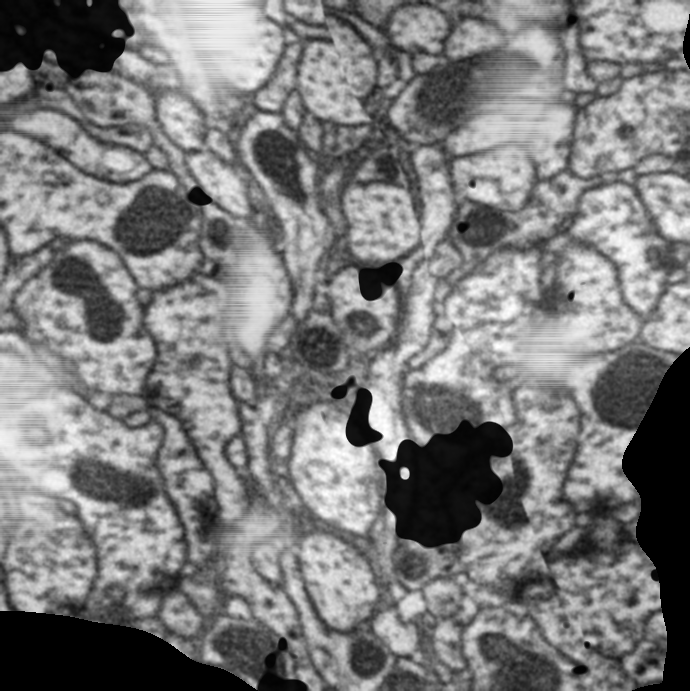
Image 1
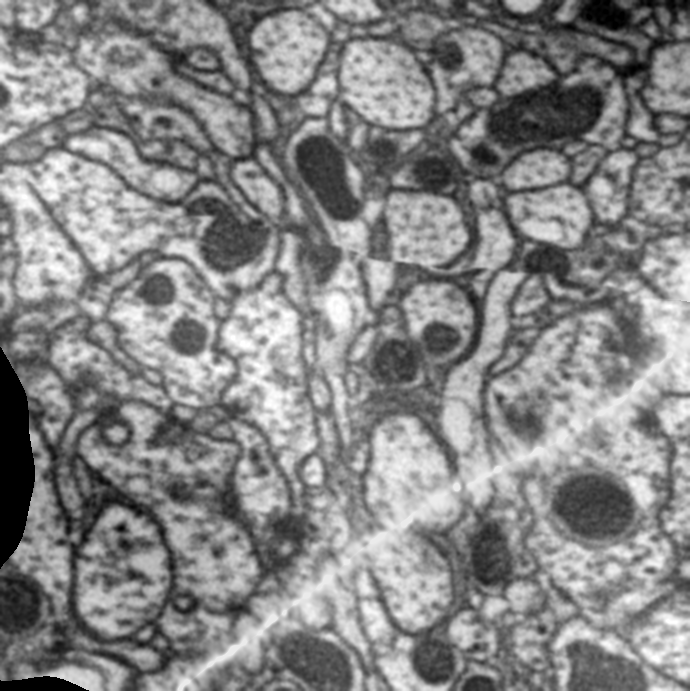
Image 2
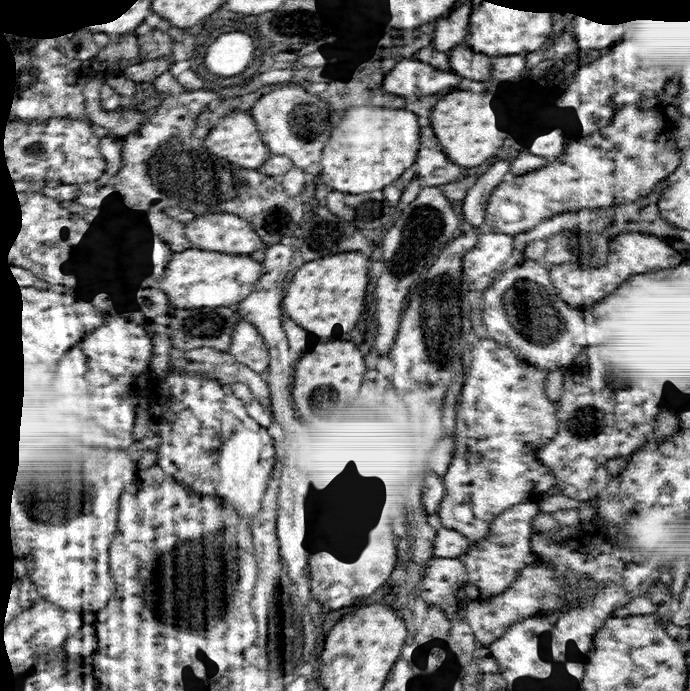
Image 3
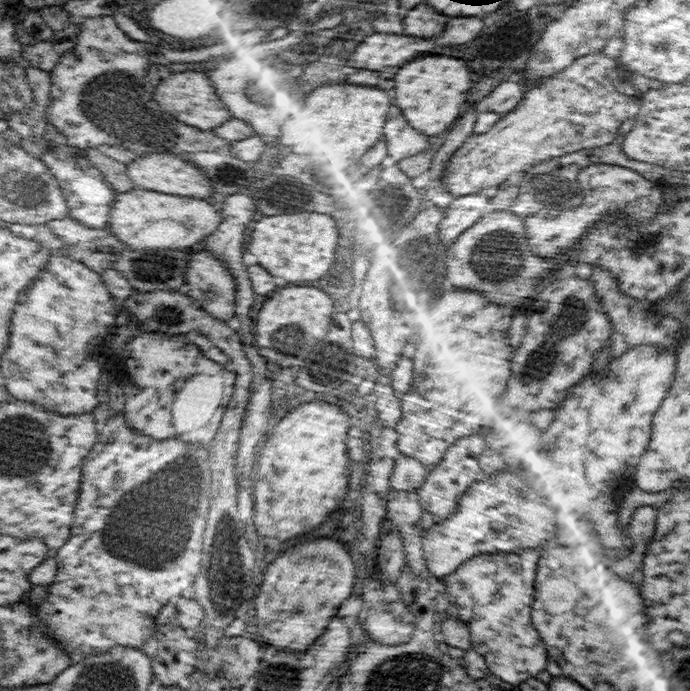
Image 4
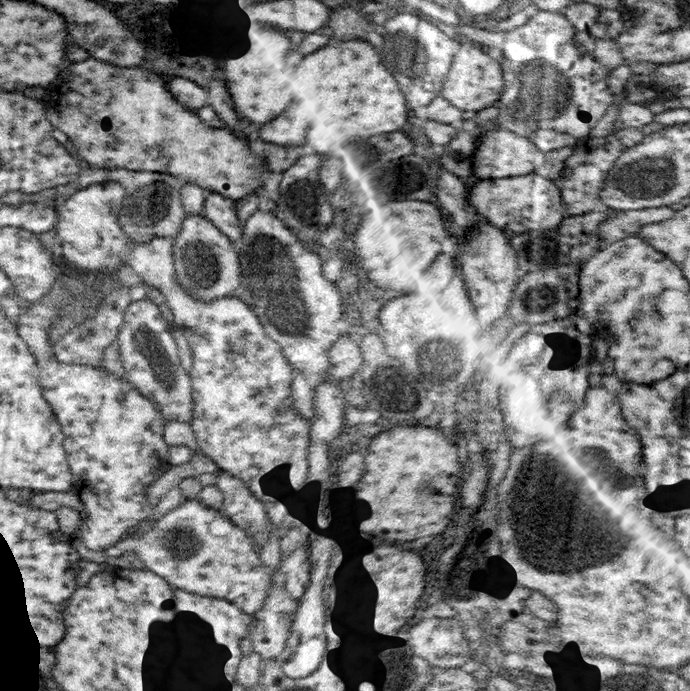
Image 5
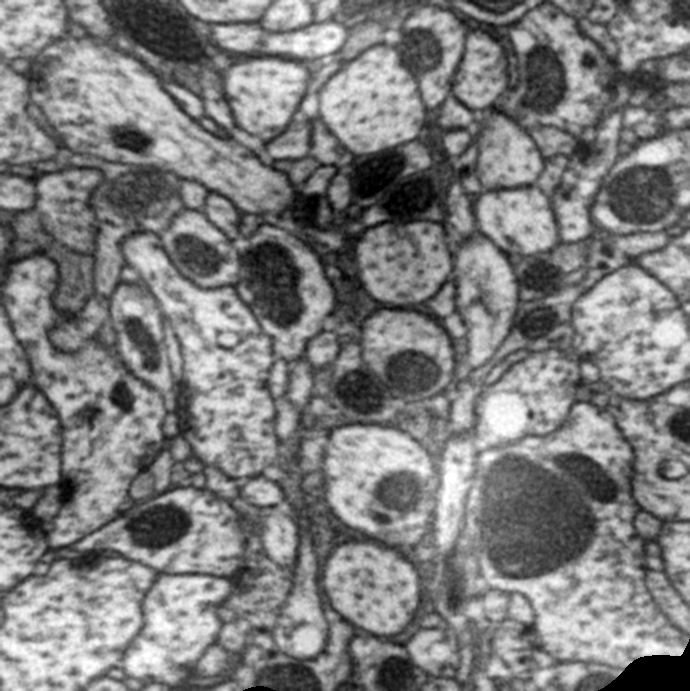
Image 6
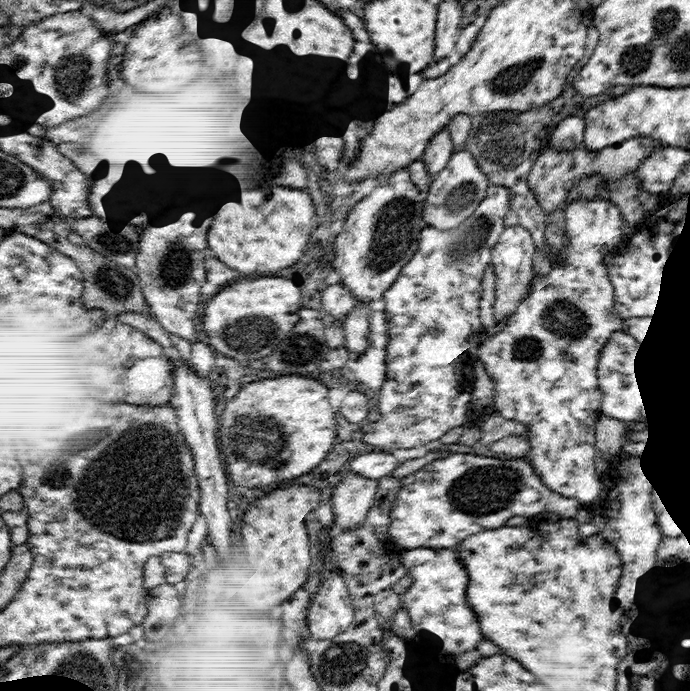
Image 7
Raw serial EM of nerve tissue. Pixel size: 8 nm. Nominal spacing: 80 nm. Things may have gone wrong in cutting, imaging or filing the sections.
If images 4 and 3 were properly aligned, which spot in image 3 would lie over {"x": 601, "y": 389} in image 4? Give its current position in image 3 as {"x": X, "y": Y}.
{"x": 660, "y": 434}

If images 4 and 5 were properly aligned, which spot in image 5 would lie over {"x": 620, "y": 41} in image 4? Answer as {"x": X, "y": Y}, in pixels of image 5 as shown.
{"x": 59, "y": 50}

